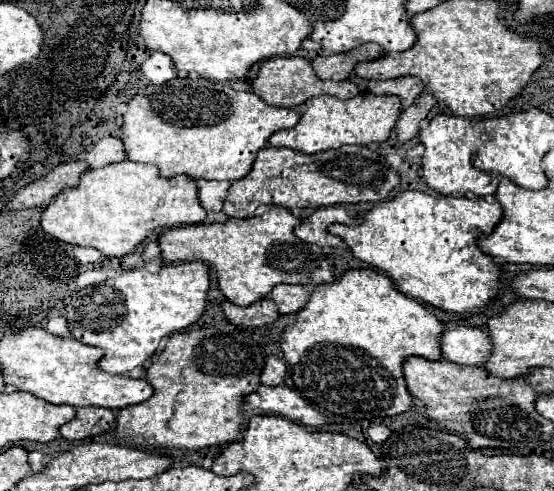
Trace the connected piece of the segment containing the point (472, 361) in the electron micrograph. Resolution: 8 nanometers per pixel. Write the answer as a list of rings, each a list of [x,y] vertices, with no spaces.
[[[457,326],[453,330],[445,328],[439,334],[439,348],[445,360],[465,364],[465,366],[483,366],[489,356],[491,344],[481,328]]]

